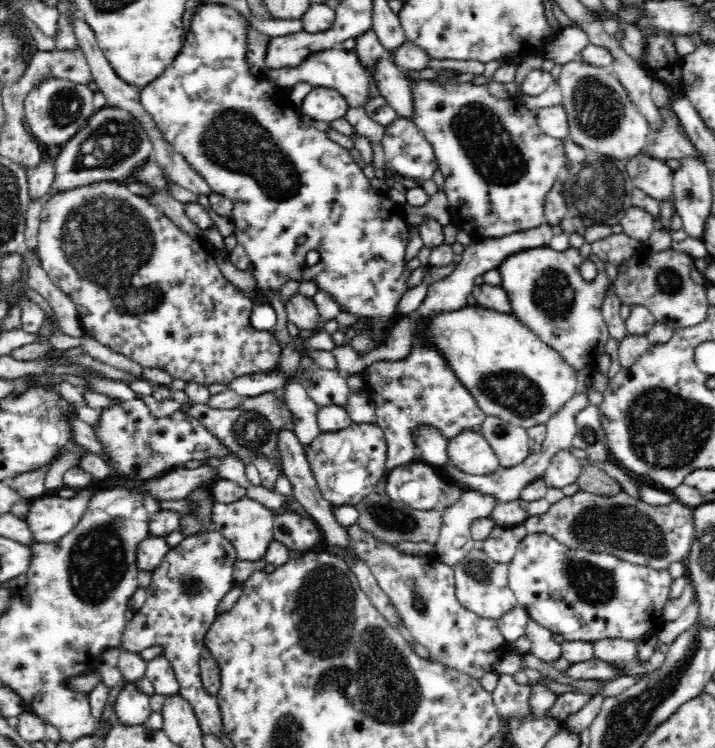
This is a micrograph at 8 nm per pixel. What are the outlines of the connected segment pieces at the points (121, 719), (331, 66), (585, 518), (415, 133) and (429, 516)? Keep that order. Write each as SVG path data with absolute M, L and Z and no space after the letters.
M128 683L115 697L115 717L120 725L142 726L151 717L150 695Z
M341 47L318 52L306 58L306 62L302 62L302 66L298 68L265 69L262 74L272 81L276 88L284 89L296 85L297 82L308 81L312 86L334 89L346 101L348 108L365 108L366 104L373 100L366 67L360 62L358 54L350 53Z
M624 490L614 496L578 491L552 504L546 514L528 515L523 520L527 533L546 533L570 547L613 554L635 566L669 571L672 564L689 559L695 538L693 507L676 500L668 506L652 506L641 495L630 496Z
M398 115L392 124L386 126L382 143L386 168L414 181L418 187L422 187L424 182L434 178L436 170L439 169L434 147L427 142L425 136L413 123L413 119Z
M371 492L354 505L358 510L357 523L382 542L404 544L404 542L430 542L438 540L442 524L440 509L416 510L392 500L386 493Z

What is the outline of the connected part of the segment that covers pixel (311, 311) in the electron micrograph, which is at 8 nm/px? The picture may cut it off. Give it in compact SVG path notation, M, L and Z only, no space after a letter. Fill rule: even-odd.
M294 292L286 302L283 302L288 313L288 323L298 329L313 329L321 321L321 315L314 298L304 296L302 292Z

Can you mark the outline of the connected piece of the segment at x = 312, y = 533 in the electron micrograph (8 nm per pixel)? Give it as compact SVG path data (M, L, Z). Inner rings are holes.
M285 512L274 515L273 537L290 550L303 553L322 543L323 533L312 518L305 519L294 513Z

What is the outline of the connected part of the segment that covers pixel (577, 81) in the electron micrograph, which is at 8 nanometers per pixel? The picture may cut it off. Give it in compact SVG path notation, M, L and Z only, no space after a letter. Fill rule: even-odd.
M577 60L565 62L560 70L558 82L563 93L561 105L567 114L568 138L574 144L587 150L589 155L608 156L622 161L632 160L638 154L642 154L642 151L646 148L646 141L652 127L650 127L648 119L636 109L636 105L634 105L623 84L614 75L611 68L594 67L588 62L580 63Z

